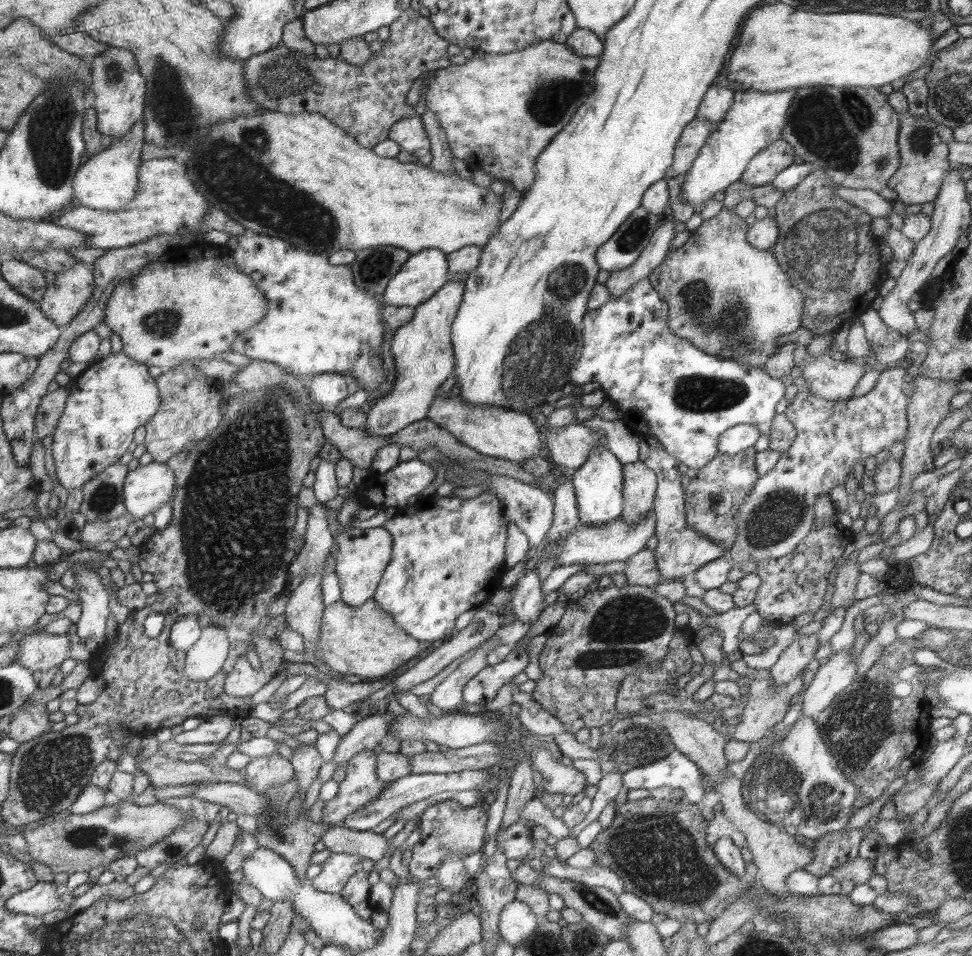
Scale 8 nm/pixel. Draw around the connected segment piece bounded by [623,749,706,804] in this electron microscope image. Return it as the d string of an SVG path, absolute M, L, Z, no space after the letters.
M677 749L666 758L652 762L642 768L634 768L624 772L624 790L646 788L662 788L662 786L679 787L689 792L687 800L694 804L704 803L706 787L703 784L703 773Z

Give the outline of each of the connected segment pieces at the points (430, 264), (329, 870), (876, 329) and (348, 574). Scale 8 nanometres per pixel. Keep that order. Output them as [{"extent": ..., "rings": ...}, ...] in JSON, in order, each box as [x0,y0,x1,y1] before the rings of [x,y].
[{"extent":[382,248,450,307],"rings":[[[438,248],[412,253],[400,271],[389,280],[382,294],[385,304],[418,307],[446,286],[450,260]]]},{"extent":[310,853,374,894],"rings":[[[330,853],[328,860],[320,864],[320,874],[310,880],[310,883],[320,892],[339,894],[350,877],[360,871],[371,872],[374,863],[360,855]]]},{"extent":[860,307,911,366],"rings":[[[870,307],[860,315],[860,321],[865,328],[865,338],[872,345],[872,356],[878,364],[892,366],[898,360],[907,359],[911,346],[907,336],[888,327],[877,310]]]},{"extent":[333,527,392,607],"rings":[[[352,527],[336,534],[333,540],[338,551],[335,555],[335,573],[340,577],[341,600],[352,607],[360,607],[374,598],[382,582],[383,572],[392,558],[392,533],[384,527],[361,529]]]}]

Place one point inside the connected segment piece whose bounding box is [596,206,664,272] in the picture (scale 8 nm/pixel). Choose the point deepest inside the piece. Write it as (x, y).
(625, 247)

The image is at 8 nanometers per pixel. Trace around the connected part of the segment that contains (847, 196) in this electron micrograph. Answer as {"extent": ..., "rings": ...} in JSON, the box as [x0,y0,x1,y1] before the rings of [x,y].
{"extent":[836,185,893,217],"rings":[[[836,185],[836,196],[857,208],[868,212],[872,217],[883,217],[892,212],[893,206],[888,200],[885,200],[879,193],[868,189],[853,189]]]}

